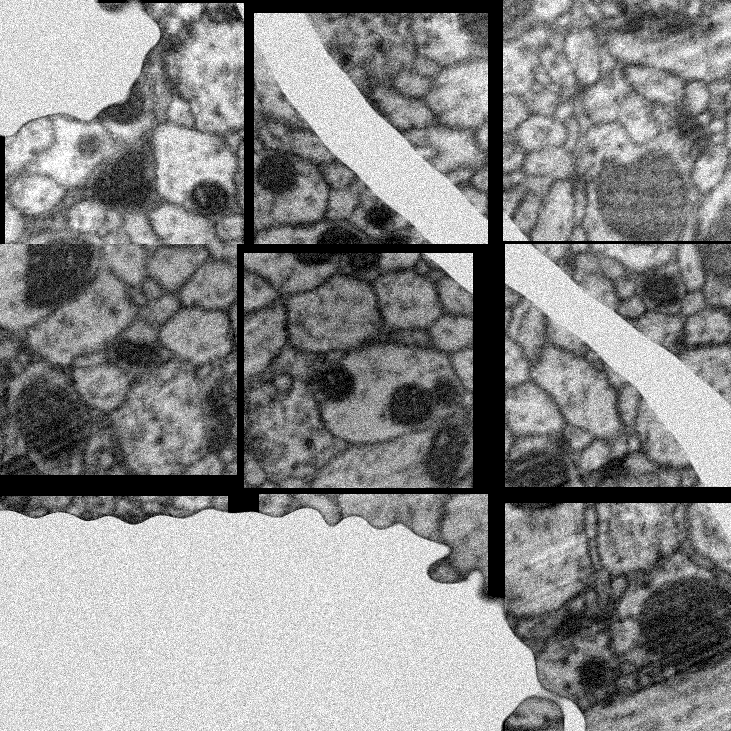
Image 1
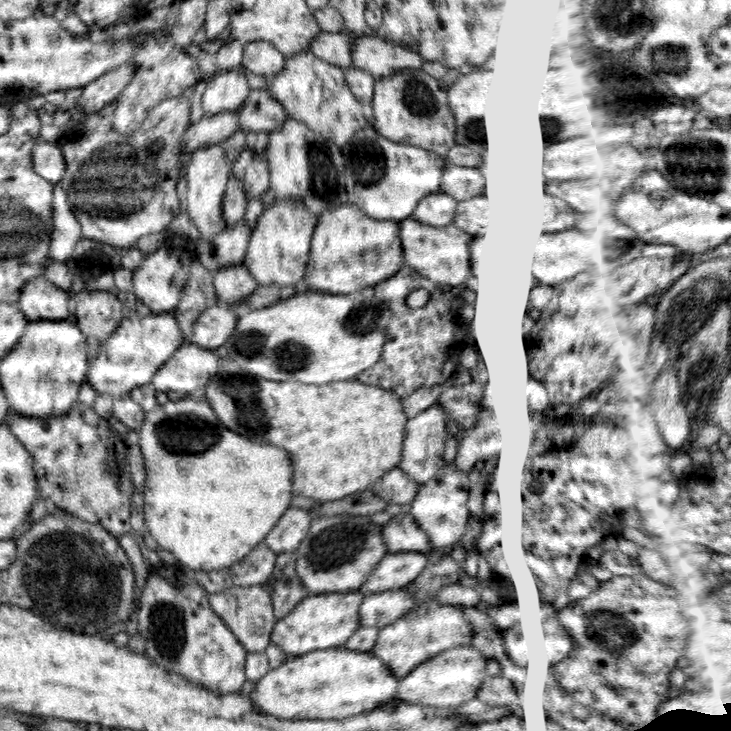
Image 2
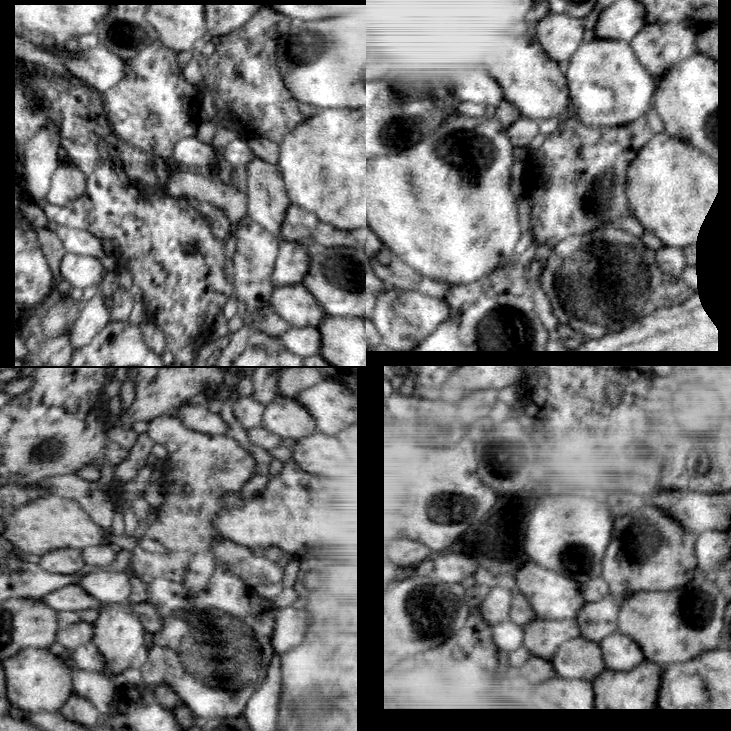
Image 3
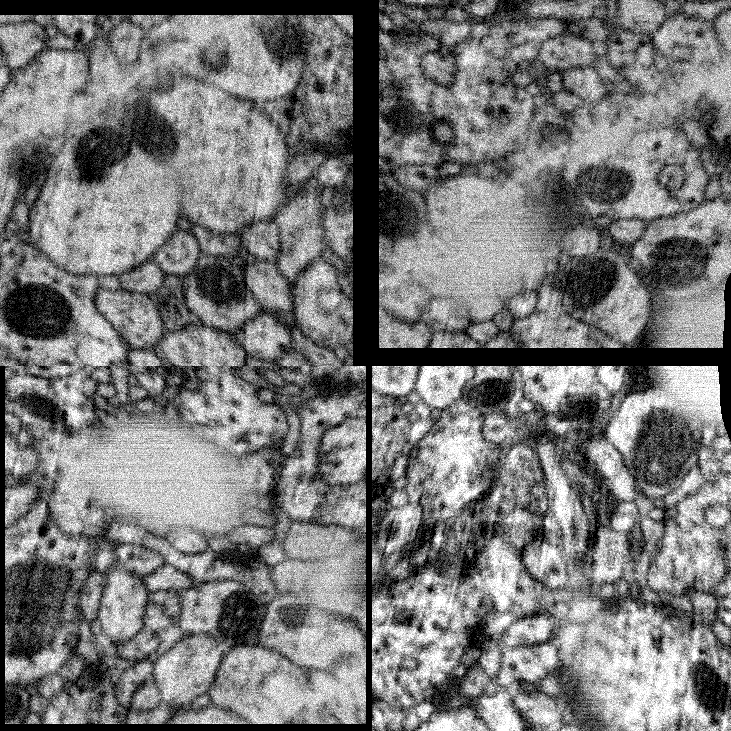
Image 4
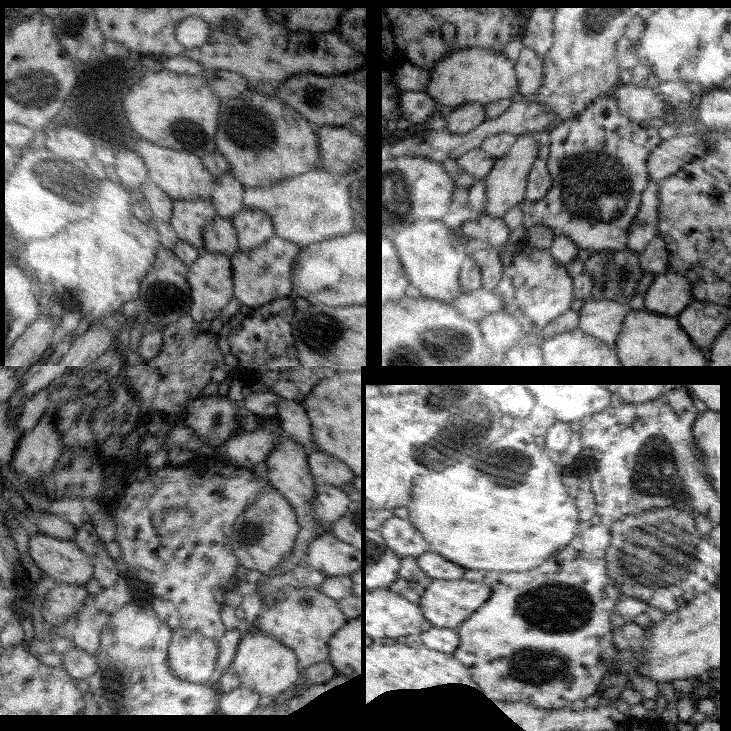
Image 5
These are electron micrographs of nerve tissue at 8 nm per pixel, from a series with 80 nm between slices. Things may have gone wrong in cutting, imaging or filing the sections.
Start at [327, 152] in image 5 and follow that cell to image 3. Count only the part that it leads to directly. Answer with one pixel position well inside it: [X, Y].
[711, 549]

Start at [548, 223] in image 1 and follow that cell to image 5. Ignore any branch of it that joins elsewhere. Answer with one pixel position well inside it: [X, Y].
[506, 184]

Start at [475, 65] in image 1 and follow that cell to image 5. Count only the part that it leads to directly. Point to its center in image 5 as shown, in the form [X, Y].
[483, 77]

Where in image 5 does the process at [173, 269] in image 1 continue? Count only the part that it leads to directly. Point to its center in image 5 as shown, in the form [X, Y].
[188, 216]

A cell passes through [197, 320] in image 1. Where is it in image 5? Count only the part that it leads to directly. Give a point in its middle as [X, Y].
[210, 282]

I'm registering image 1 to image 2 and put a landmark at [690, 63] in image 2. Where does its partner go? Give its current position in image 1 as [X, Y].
[72, 152]

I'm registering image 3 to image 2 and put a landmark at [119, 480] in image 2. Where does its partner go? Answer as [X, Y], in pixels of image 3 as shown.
[533, 195]

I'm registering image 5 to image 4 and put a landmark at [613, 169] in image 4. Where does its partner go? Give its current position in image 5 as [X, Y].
[21, 72]

